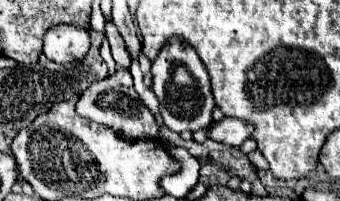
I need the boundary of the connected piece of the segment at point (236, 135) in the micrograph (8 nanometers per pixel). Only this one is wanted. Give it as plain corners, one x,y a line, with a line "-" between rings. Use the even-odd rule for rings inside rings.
223,118
221,122
213,122
209,138
229,144
229,146
241,146
247,138
251,138
255,126
251,122
243,122
239,118

